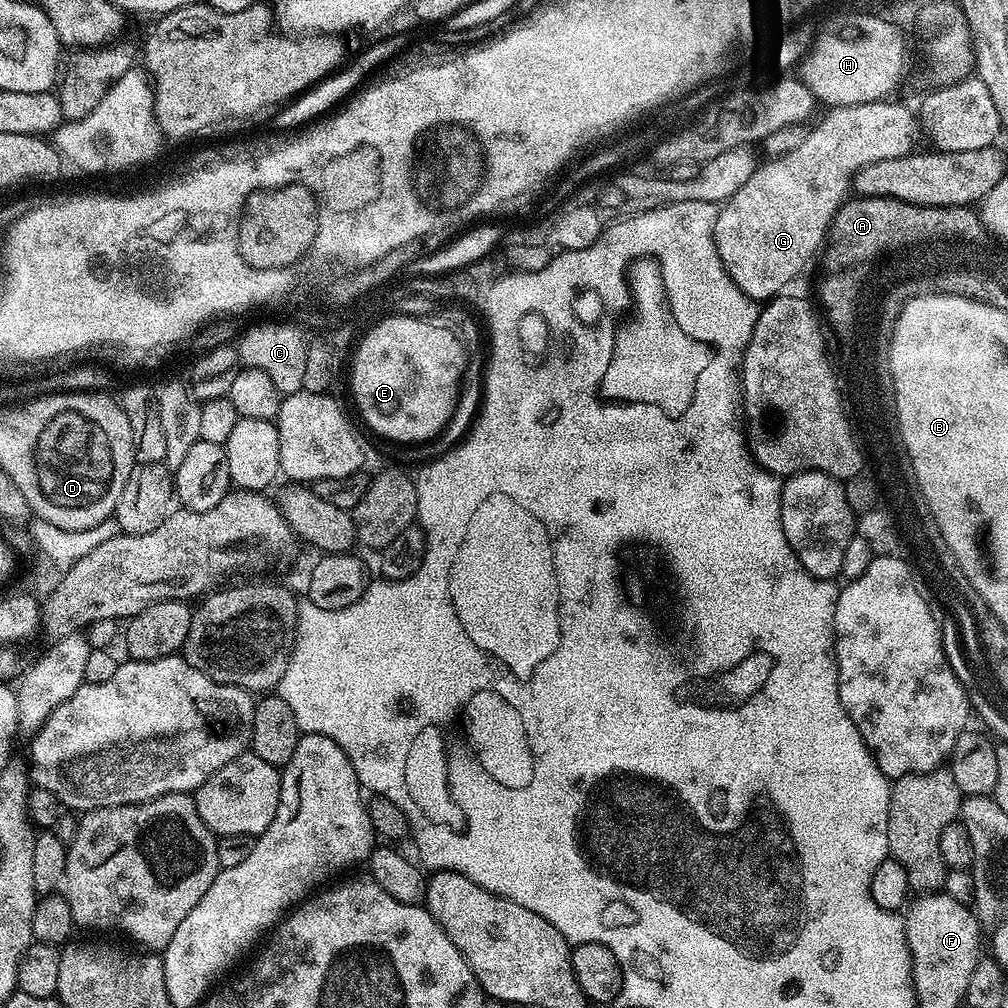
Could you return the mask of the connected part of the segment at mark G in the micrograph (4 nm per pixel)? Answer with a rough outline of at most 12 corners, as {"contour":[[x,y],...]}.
{"contour":[[895,99],[841,104],[719,205],[714,246],[767,302],[821,251],[852,176],[909,156]]}

